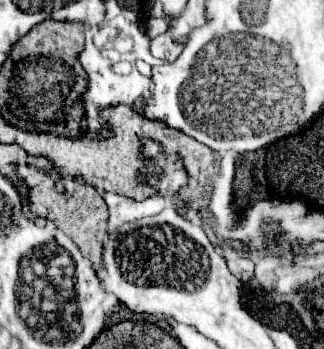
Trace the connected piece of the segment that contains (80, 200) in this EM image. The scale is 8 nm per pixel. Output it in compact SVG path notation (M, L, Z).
M18 169L18 175L26 179L26 185L30 189L30 211L34 215L46 217L56 225L62 225L62 231L82 249L82 253L94 263L100 265L102 257L102 243L106 237L106 221L108 221L108 209L102 199L102 195L92 189L92 185L86 185L84 181L76 181L72 177L66 177L66 191L56 191L56 177L50 173L38 171L38 169Z

